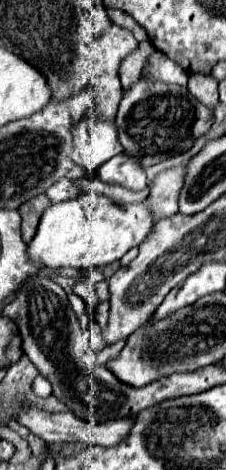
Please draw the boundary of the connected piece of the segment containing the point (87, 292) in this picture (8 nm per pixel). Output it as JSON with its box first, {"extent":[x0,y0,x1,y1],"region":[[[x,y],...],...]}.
{"extent":[73,280,97,316],"region":[[[79,280],[79,282],[73,286],[73,292],[75,292],[79,298],[83,298],[85,306],[87,306],[87,314],[89,314],[89,316],[93,316],[93,310],[95,310],[95,306],[97,306],[95,290],[93,290],[91,286],[87,286],[83,280]]]}

